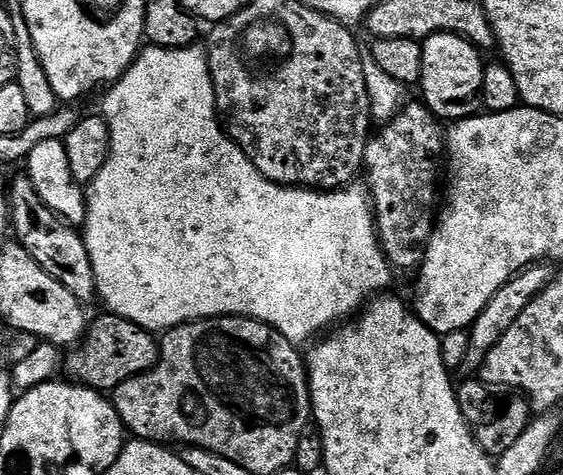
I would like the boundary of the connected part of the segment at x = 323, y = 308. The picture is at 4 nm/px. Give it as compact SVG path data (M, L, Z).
M146 46L130 67L121 74L121 78L105 93L105 100L102 101L99 111L109 126L111 153L107 157L107 165L99 169L99 177L95 177L87 185L85 192L87 217L83 224L83 234L87 253L91 257L91 265L95 269L97 294L100 302L105 302L109 306L106 308L112 314L139 325L144 331L154 333L164 333L184 323L192 323L195 319L244 315L247 319L258 319L261 323L271 325L294 345L302 345L301 343L308 344L316 340L334 325L348 320L354 313L362 310L366 301L372 300L374 296L392 285L395 271L381 250L381 240L377 234L373 204L368 190L364 186L350 185L338 187L335 191L314 191L308 187L284 187L267 181L267 177L263 177L259 169L255 169L252 161L246 159L241 148L229 138L219 118L217 98L204 46Z

